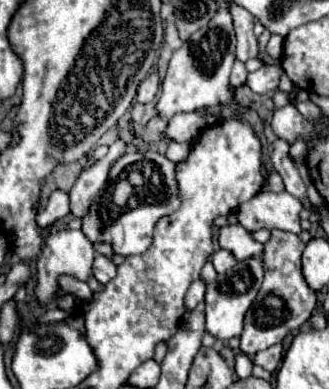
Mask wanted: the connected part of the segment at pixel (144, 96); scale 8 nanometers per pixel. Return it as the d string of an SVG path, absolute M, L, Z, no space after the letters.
M152 73L152 75L148 75L148 77L140 83L136 101L140 101L140 103L150 103L150 101L156 97L158 89L160 89L160 77L158 77L158 73Z

